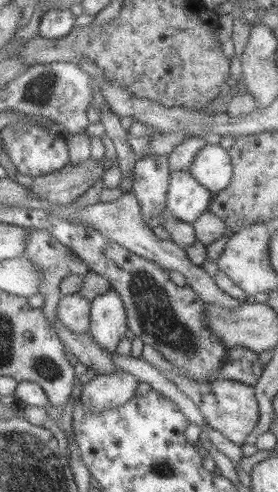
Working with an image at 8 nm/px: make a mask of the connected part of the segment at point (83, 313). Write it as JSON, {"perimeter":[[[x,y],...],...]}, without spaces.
{"perimeter":[[[79,292],[70,293],[59,298],[57,319],[61,325],[73,333],[87,333],[89,327],[91,303]]]}

